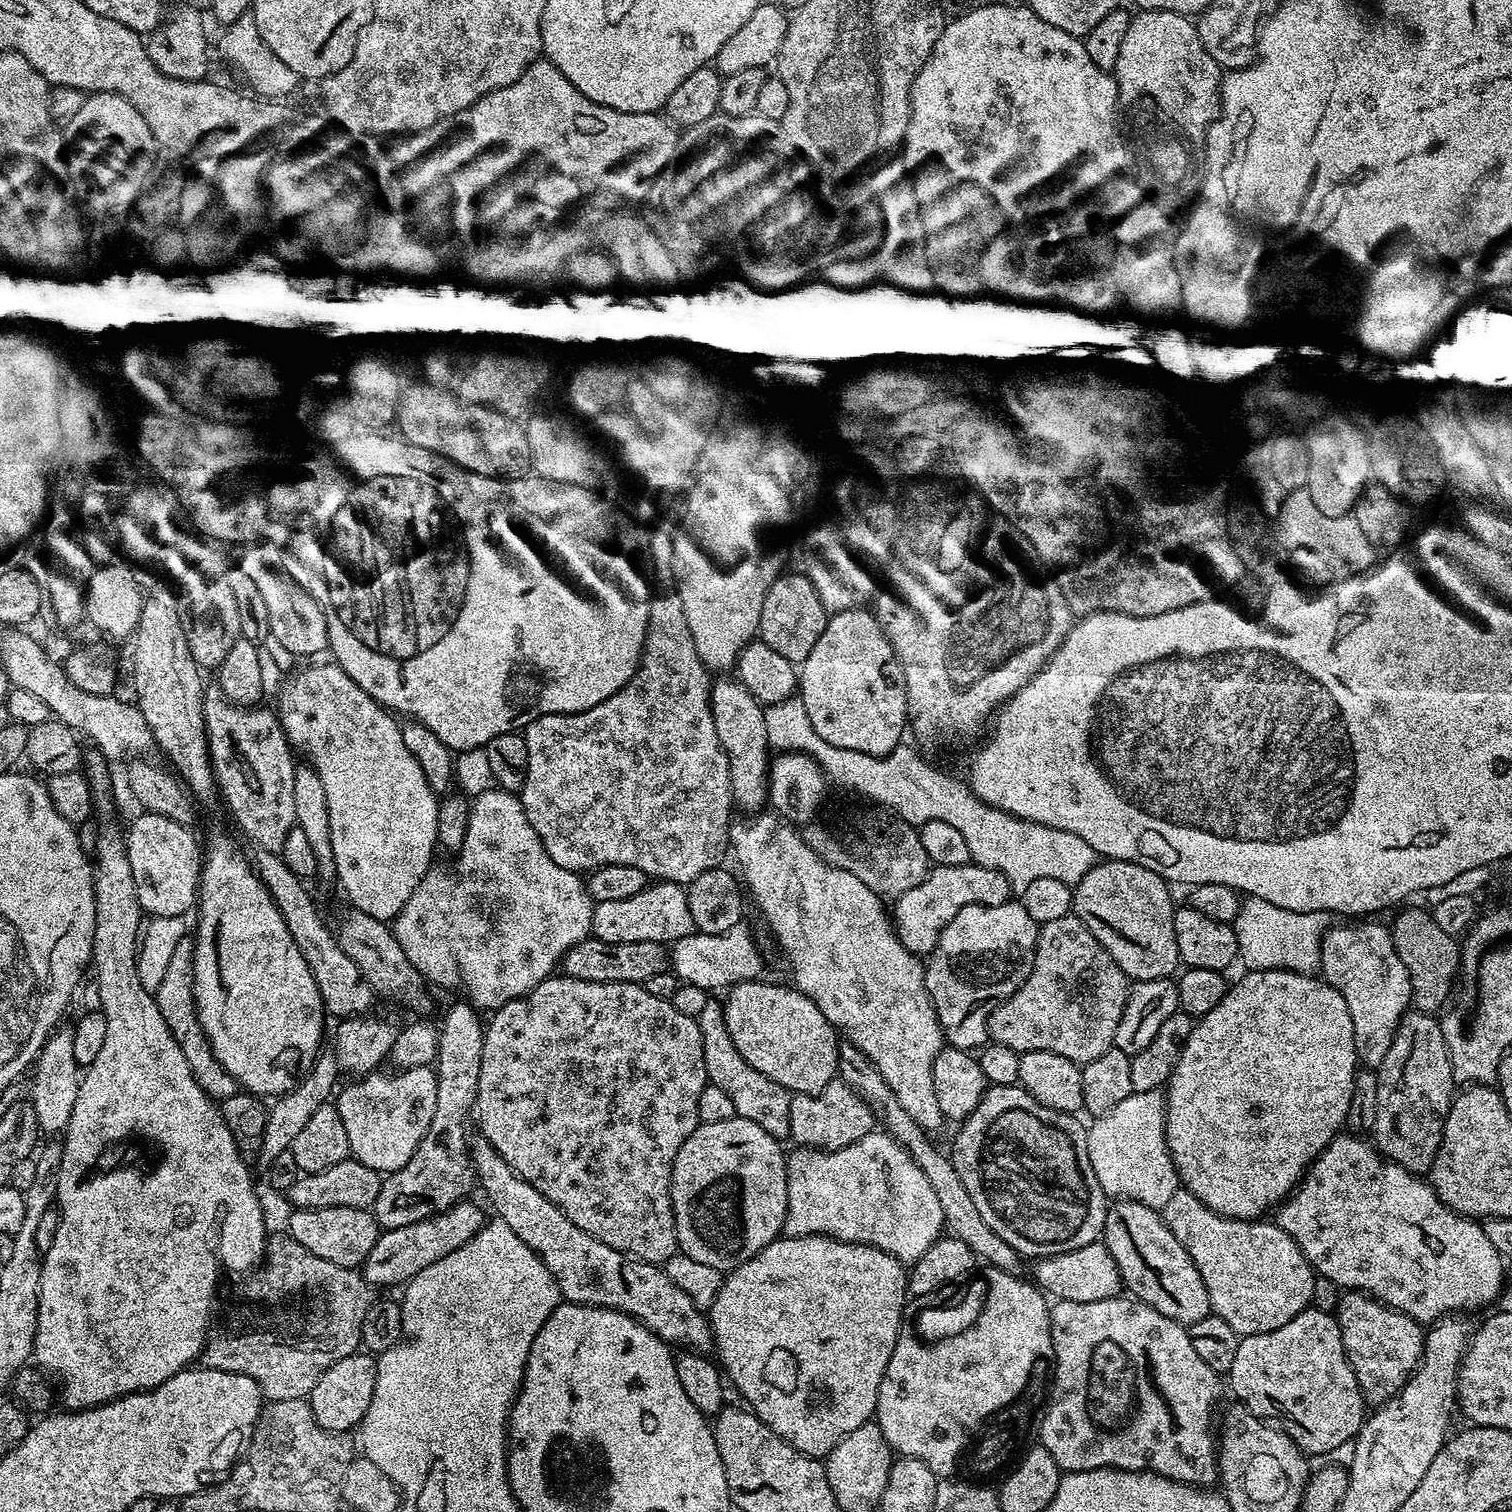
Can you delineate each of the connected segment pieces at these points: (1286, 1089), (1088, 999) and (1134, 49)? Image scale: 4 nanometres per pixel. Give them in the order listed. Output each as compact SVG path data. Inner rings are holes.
M1281 968L1248 970L1243 974L1245 976L1229 987L1222 1002L1218 1002L1210 1014L1199 1017L1193 1023L1190 1038L1186 1038L1166 1085L1164 1137L1180 1176L1180 1183L1190 1194L1194 1194L1194 1198L1201 1200L1220 1216L1229 1216L1235 1220L1255 1220L1263 1217L1263 1212L1271 1213L1292 1195L1296 1185L1311 1168L1312 1161L1322 1154L1326 1145L1345 1127L1350 1110L1350 1094L1354 1094L1356 1085L1358 1061L1354 1046L1354 1022L1350 1018L1350 1010L1346 1010L1346 998L1342 998L1338 990L1315 975L1284 972Z
M1075 914L1054 918L1039 925L1036 953L1032 969L1022 986L1010 998L1003 1000L988 1015L988 1035L991 1043L1010 1046L1015 1052L1049 1052L1062 1054L1078 1065L1089 1064L1113 1047L1114 1030L1126 1004L1130 981L1123 970L1087 926Z
M1140 10L1132 16L1130 30L1126 30L1126 38L1122 38L1122 46L1118 49L1114 75L1127 97L1150 92L1185 126L1197 128L1214 120L1218 114L1222 69L1214 62L1214 58L1210 58L1210 54L1206 54L1206 46L1202 46L1202 38L1198 38L1195 23L1175 10Z

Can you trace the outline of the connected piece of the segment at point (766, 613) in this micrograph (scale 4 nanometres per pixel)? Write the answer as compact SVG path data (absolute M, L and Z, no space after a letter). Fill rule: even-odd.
M803 571L786 572L777 575L766 594L766 602L762 602L758 636L766 646L770 646L770 650L778 650L782 658L799 666L804 663L806 654L814 650L814 642L818 642L829 613L825 612L819 602L818 591L807 574Z

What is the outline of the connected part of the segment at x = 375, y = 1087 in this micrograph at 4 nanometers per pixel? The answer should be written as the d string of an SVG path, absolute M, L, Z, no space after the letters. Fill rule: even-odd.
M428 1066L411 1067L397 1076L369 1074L357 1083L360 1084L357 1088L344 1093L341 1091L340 1100L338 1096L351 1159L381 1174L396 1172L411 1160L422 1138L430 1130L438 1105L437 1073Z

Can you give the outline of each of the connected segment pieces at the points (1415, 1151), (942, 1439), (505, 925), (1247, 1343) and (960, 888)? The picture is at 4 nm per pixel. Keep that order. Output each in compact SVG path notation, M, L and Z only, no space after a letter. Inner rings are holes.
M1405 1012L1394 1042L1390 1042L1390 1050L1386 1050L1386 1058L1382 1058L1375 1073L1378 1114L1370 1136L1377 1152L1385 1161L1397 1164L1407 1172L1431 1173L1442 1142L1444 1120L1458 1088L1439 1019L1426 1012Z
M991 1266L983 1270L988 1293L986 1302L979 1305L977 1312L980 1313L976 1321L969 1328L961 1327L953 1336L936 1344L925 1343L915 1331L905 1331L894 1346L894 1354L890 1354L886 1374L878 1390L874 1420L880 1425L884 1441L890 1445L893 1453L926 1462L926 1466L930 1466L938 1478L953 1475L952 1456L956 1456L956 1448L964 1444L968 1428L972 1428L972 1424L976 1424L984 1412L992 1412L996 1404L1004 1404L1008 1396L1022 1396L1032 1376L1032 1367L1052 1351L1052 1319L1045 1293L1035 1283L1027 1284L1019 1280L1019 1275L1011 1272Z
M495 786L487 788L482 794L478 794L471 801L468 809L468 825L465 830L465 840L462 842L456 860L456 872L448 868L429 867L428 872L414 886L414 892L406 898L406 902L400 907L395 919L391 921L392 933L396 935L398 946L402 946L402 954L424 977L425 981L436 984L445 984L452 988L455 984L464 987L466 1000L477 1010L495 1010L501 1008L506 1002L514 1002L518 998L528 995L549 976L557 971L558 965L564 956L574 945L589 939L592 930L592 910L594 901L588 893L585 881L575 872L567 872L550 854L546 854L546 846L542 838L530 826L530 818L526 818L526 810L522 806L519 795L514 792L506 792L503 788Z
M1309 1306L1300 1312L1294 1318L1290 1318L1290 1322L1286 1322L1286 1326L1278 1326L1278 1330L1270 1330L1266 1334L1254 1334L1253 1336L1245 1336L1238 1346L1238 1355L1234 1358L1234 1366L1226 1374L1227 1379L1232 1379L1232 1392L1237 1396L1239 1403L1244 1406L1256 1406L1252 1404L1261 1404L1270 1411L1280 1411L1283 1427L1289 1436L1296 1441L1300 1451L1305 1454L1313 1454L1312 1452L1332 1452L1335 1448L1340 1448L1344 1443L1355 1441L1360 1434L1360 1428L1364 1425L1366 1419L1366 1405L1364 1396L1360 1392L1360 1387L1356 1381L1354 1370L1348 1361L1348 1355L1344 1349L1342 1342L1342 1334L1340 1328L1336 1325L1336 1317L1331 1311L1319 1312L1316 1306Z
M971 862L960 866L933 867L920 885L902 893L895 901L894 923L900 940L912 952L931 954L945 925L971 904L998 906L1009 903L1012 885L997 868L987 868Z

